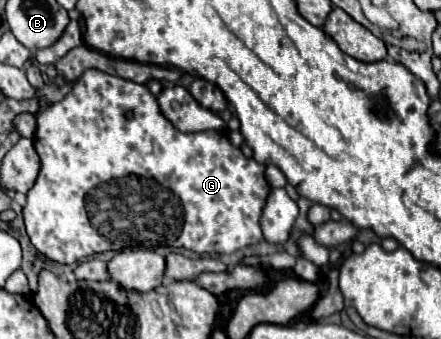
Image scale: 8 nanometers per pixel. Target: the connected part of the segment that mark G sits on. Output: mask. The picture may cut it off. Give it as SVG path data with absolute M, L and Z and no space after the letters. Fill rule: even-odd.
M88 70L88 72L84 72L84 76L78 78L78 82L64 96L64 100L50 104L36 118L38 118L38 128L36 128L32 142L40 156L40 172L38 172L34 186L26 194L26 206L22 208L22 216L24 216L26 232L28 232L32 246L46 258L50 258L58 264L74 264L74 262L84 260L98 252L106 252L106 250L120 252L124 248L136 248L136 246L140 246L140 248L158 248L158 246L186 248L186 250L192 250L198 254L232 254L240 248L246 248L246 246L252 246L252 244L258 244L264 240L262 230L260 230L260 214L262 214L264 202L270 192L270 186L264 178L266 166L258 164L252 158L246 158L240 152L240 148L230 144L230 140L224 132L204 130L204 132L188 134L188 132L176 130L170 124L170 120L162 114L156 96L152 96L146 86L136 84L132 80L124 80L120 76L110 76L106 72ZM126 112L132 112L134 116L128 120Z

